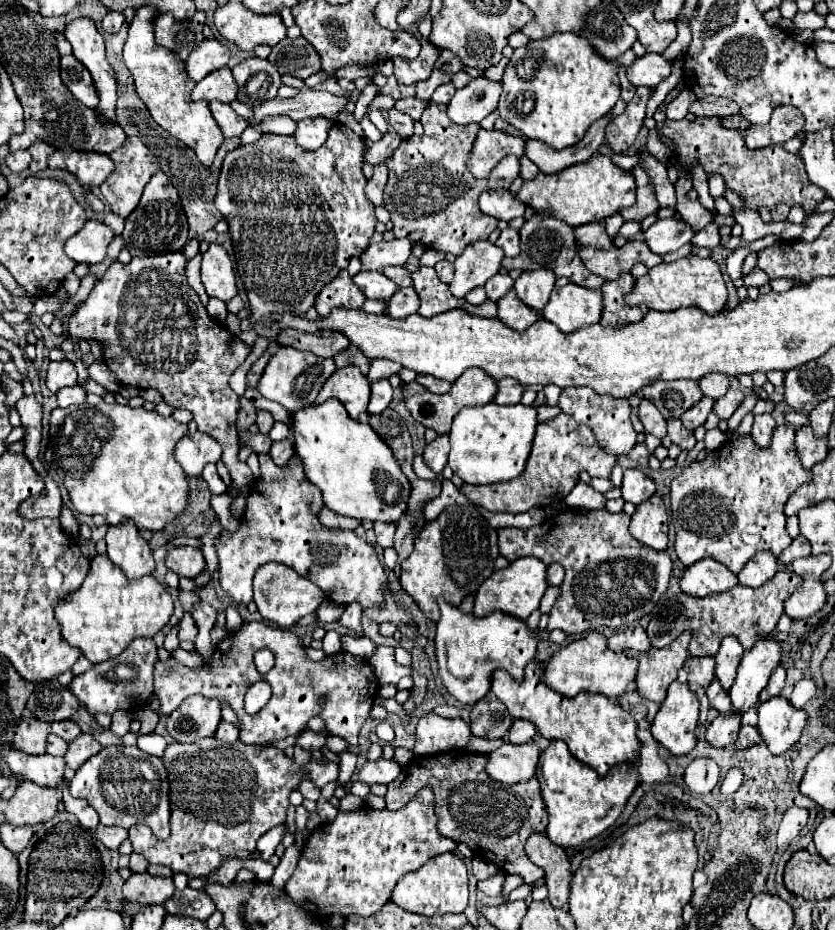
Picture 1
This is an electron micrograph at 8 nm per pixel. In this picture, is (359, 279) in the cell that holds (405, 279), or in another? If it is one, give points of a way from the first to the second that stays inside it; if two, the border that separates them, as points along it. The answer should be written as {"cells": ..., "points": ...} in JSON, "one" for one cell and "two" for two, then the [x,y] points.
{"cells":"two","points":[[383,271],[383,274],[385,274],[387,278],[393,280],[393,282],[395,282],[395,284],[397,284],[398,287]]}

